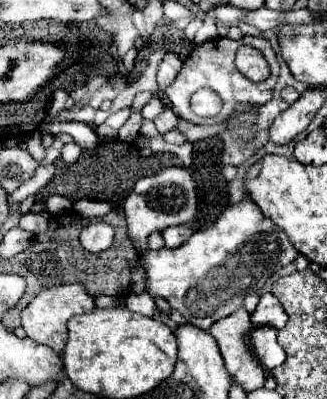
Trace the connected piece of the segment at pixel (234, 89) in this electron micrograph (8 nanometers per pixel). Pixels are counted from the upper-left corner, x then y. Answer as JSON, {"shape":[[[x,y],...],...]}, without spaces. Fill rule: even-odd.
{"shape":[[[243,37],[239,41],[231,41],[231,39],[213,39],[213,41],[207,41],[199,47],[195,47],[195,51],[189,55],[189,59],[185,61],[181,73],[175,77],[175,81],[169,85],[169,103],[171,103],[171,109],[177,117],[181,119],[187,119],[191,123],[199,123],[199,125],[213,125],[213,123],[223,123],[229,113],[233,109],[237,109],[239,105],[265,105],[271,95],[273,95],[273,89],[275,89],[275,83],[277,83],[277,77],[279,77],[279,65],[277,65],[277,57],[275,57],[275,51],[271,49],[269,41],[263,39],[263,37]],[[239,45],[251,45],[255,49],[261,51],[261,55],[267,59],[269,67],[271,67],[271,77],[267,77],[265,81],[261,83],[255,83],[251,79],[247,79],[237,67],[235,67],[235,51]],[[201,87],[213,87],[213,91],[223,99],[223,109],[217,117],[211,117],[211,119],[205,119],[205,117],[199,117],[191,111],[191,105],[189,105],[189,99],[191,95],[201,89]]]}

